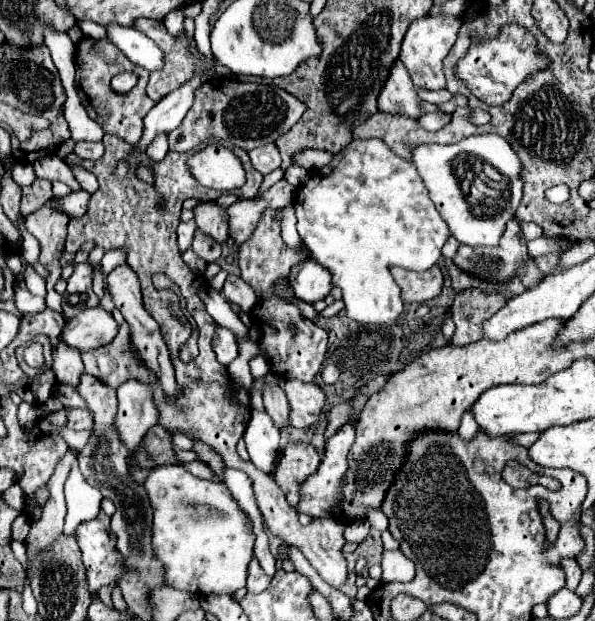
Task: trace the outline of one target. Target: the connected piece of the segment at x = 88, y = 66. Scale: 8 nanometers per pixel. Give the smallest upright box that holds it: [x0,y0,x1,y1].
[74,37,156,145]

